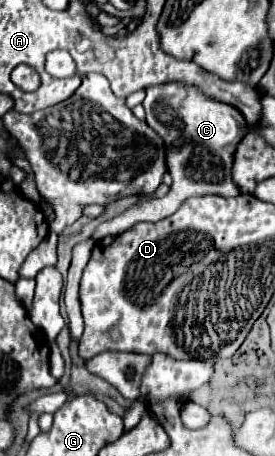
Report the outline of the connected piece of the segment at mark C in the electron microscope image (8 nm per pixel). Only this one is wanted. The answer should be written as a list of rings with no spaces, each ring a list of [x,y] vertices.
[[[166,83],[158,85],[156,89],[146,89],[144,109],[146,123],[152,125],[154,131],[158,131],[158,135],[162,135],[166,143],[168,169],[174,177],[174,185],[166,197],[146,199],[118,215],[118,233],[140,221],[154,223],[158,219],[166,219],[174,215],[180,209],[180,205],[190,197],[238,195],[238,187],[230,179],[230,167],[234,159],[234,149],[244,139],[248,123],[236,107],[222,101],[214,101],[206,97],[202,91],[196,91],[196,87],[186,87],[182,83]]]

